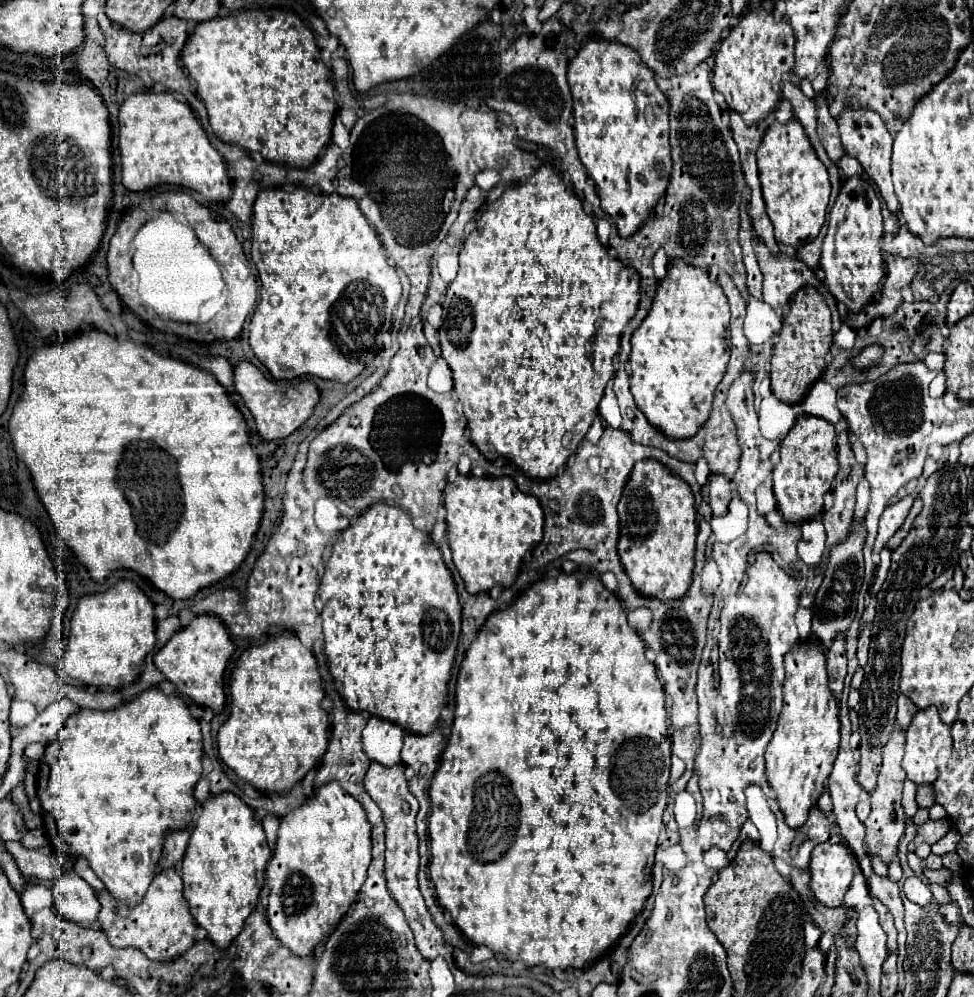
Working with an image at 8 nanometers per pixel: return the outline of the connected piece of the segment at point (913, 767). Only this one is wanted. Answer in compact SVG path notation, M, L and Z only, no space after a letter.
M936 707L918 711L906 731L906 749L904 749L904 761L902 761L906 777L916 785L930 785L938 777L940 767L948 763L950 753L952 753L950 727L940 721Z

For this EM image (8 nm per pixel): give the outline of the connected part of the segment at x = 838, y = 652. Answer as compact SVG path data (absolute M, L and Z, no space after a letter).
M842 635L832 643L830 651L826 653L826 661L828 661L830 691L832 691L834 699L840 701L842 689L844 689L844 677L846 677L846 643L844 643Z

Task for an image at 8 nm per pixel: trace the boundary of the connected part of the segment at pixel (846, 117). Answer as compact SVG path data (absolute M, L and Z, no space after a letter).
M844 111L844 115L840 115L838 119L838 127L840 127L840 137L842 143L846 147L846 153L850 157L854 157L864 171L870 175L870 179L876 183L880 195L884 197L888 209L892 215L898 215L900 203L894 195L892 189L892 179L890 179L890 155L892 155L892 137L888 133L888 129L884 127L884 121L880 119L880 115L876 115L874 111Z

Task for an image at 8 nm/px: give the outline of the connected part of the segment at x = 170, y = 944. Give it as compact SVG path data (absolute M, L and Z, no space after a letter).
M176 869L164 871L164 875L156 875L144 899L136 907L112 905L112 895L108 891L98 893L98 901L102 905L98 925L114 947L134 947L138 951L144 951L150 961L174 961L182 957L196 941L196 923L188 911L186 899L182 897L182 879Z

